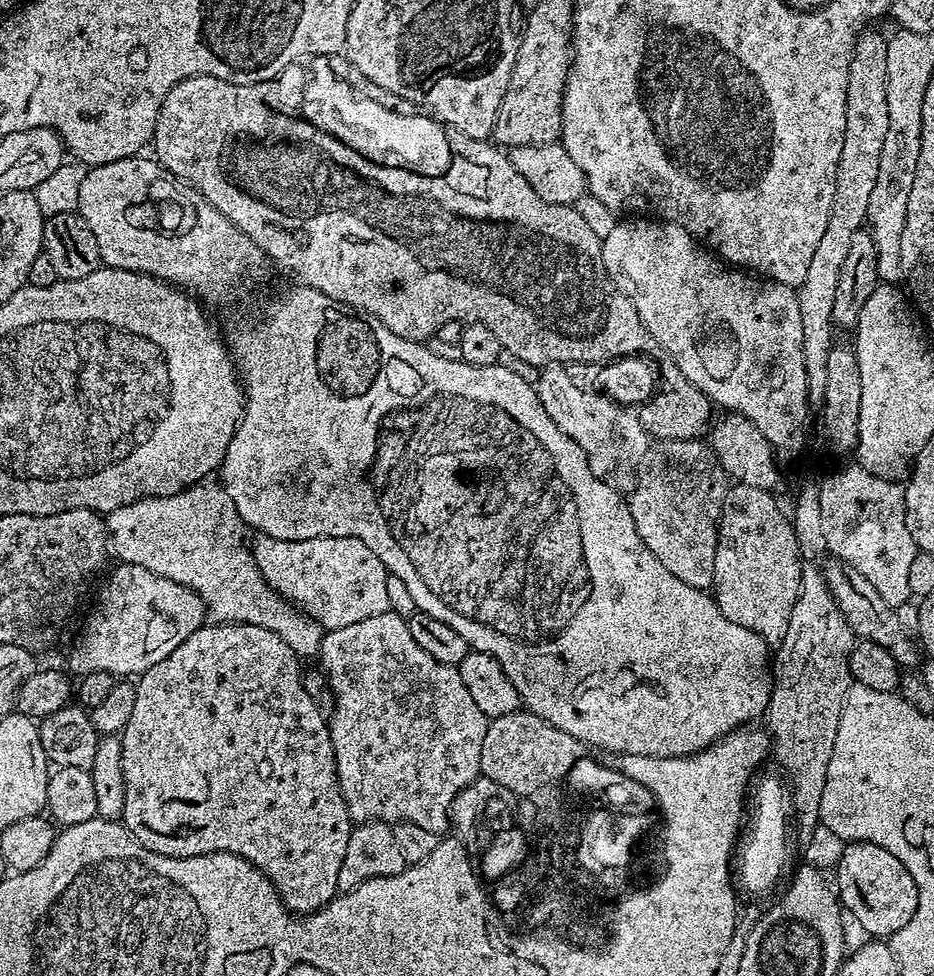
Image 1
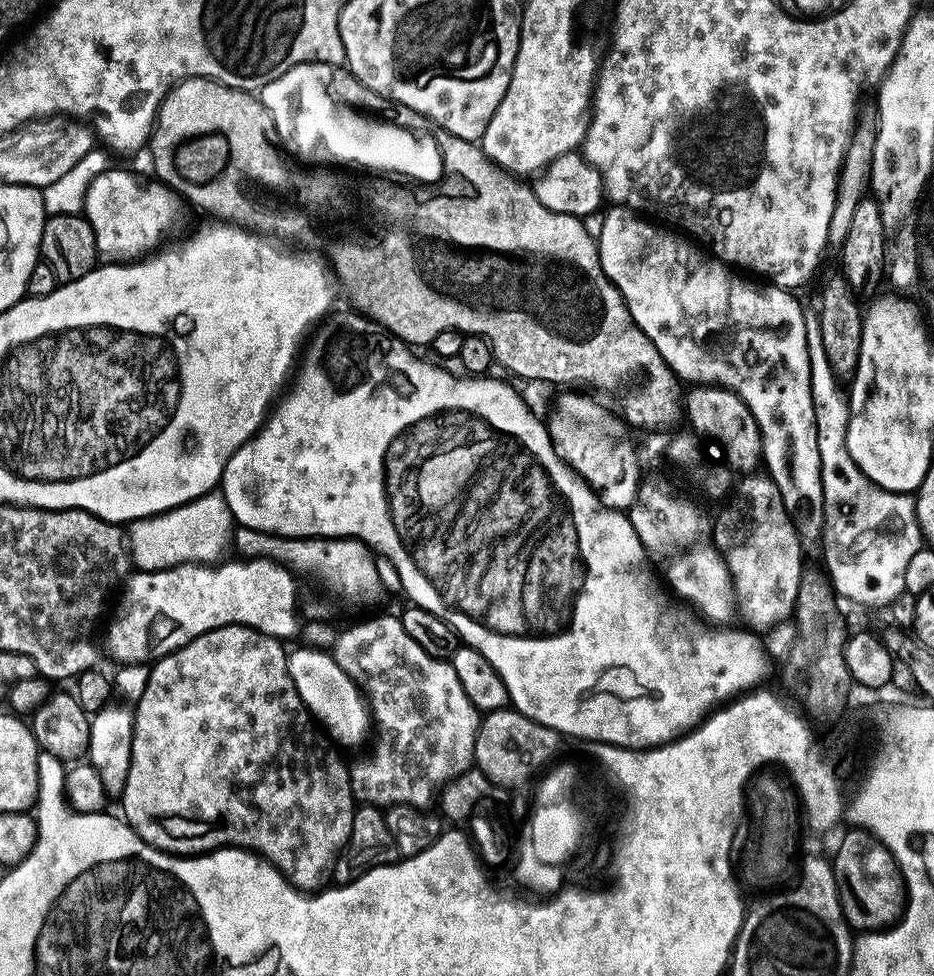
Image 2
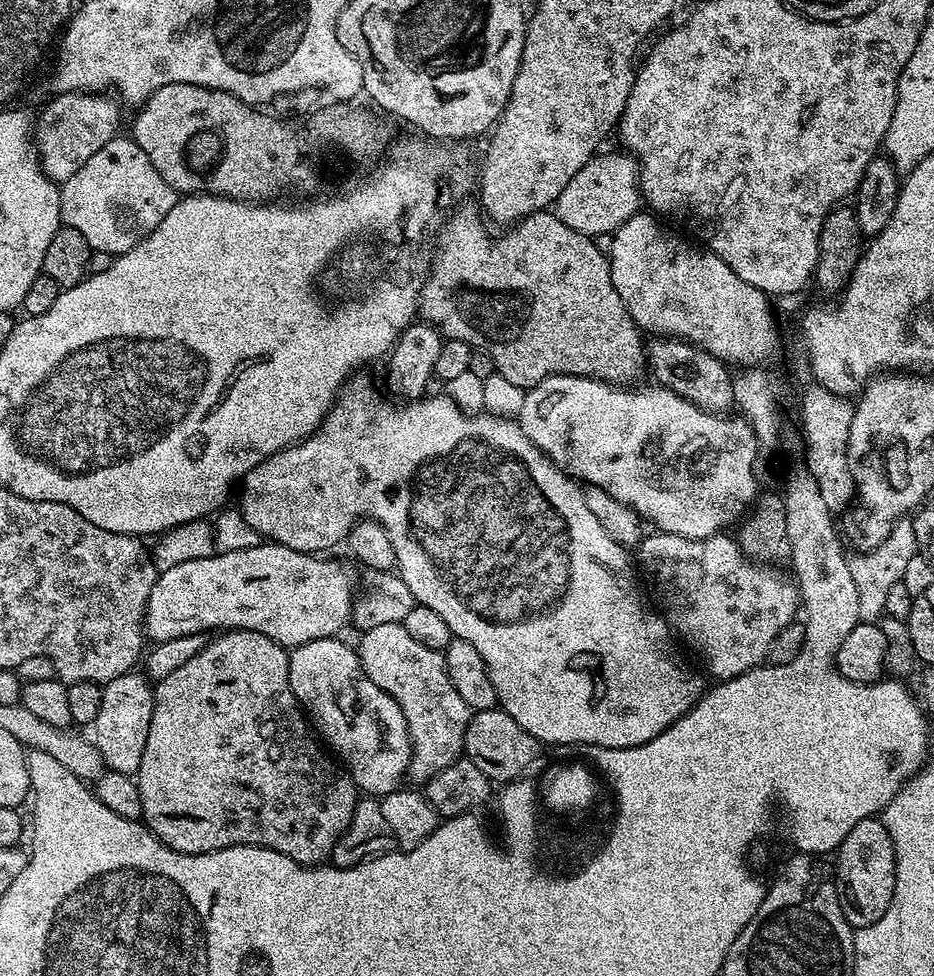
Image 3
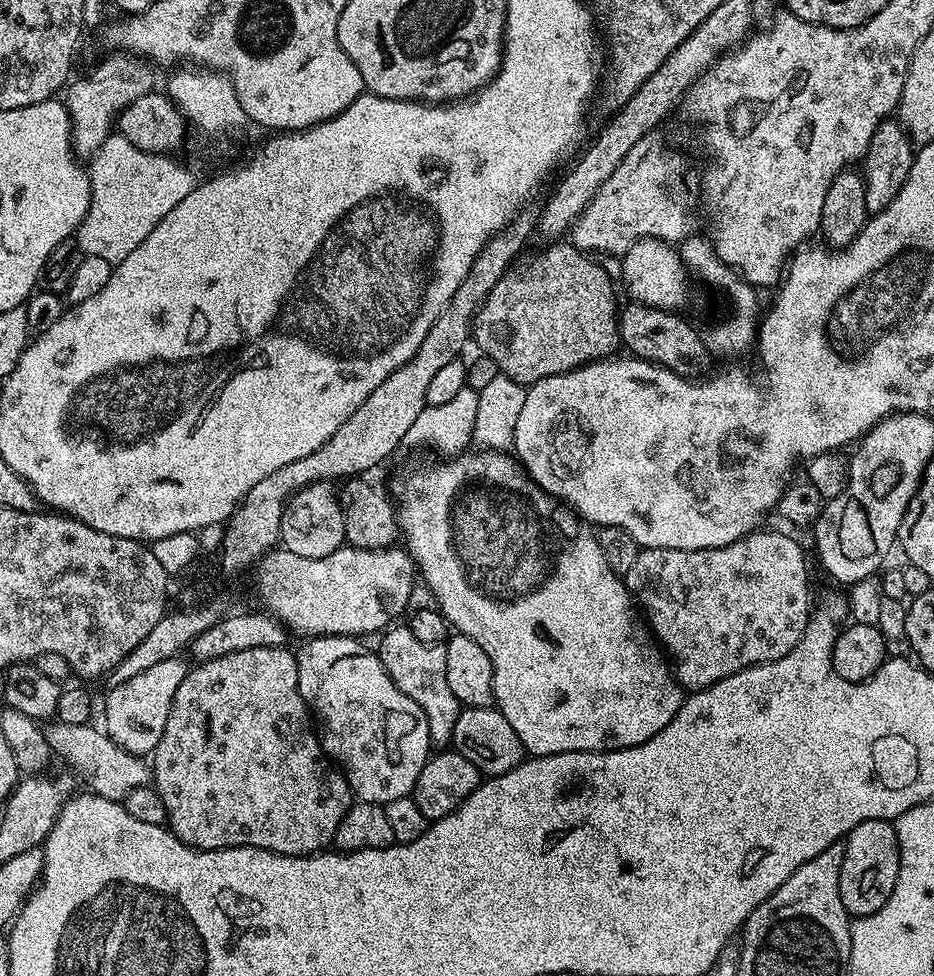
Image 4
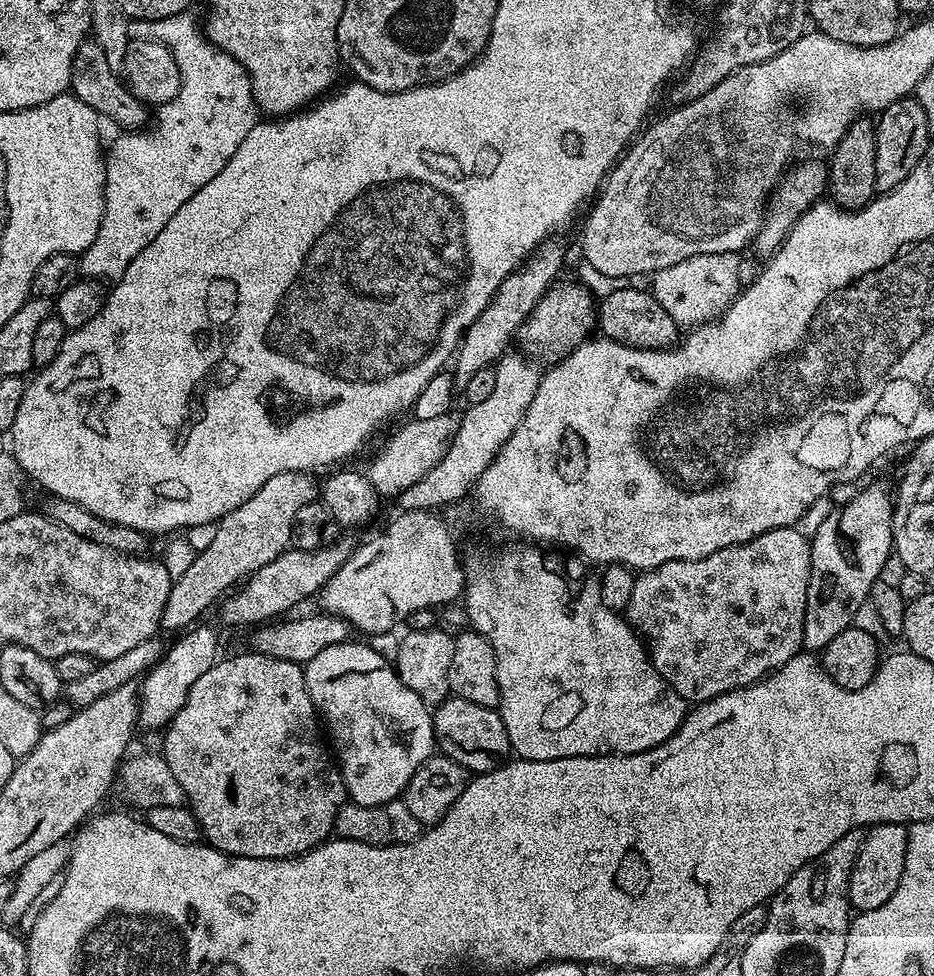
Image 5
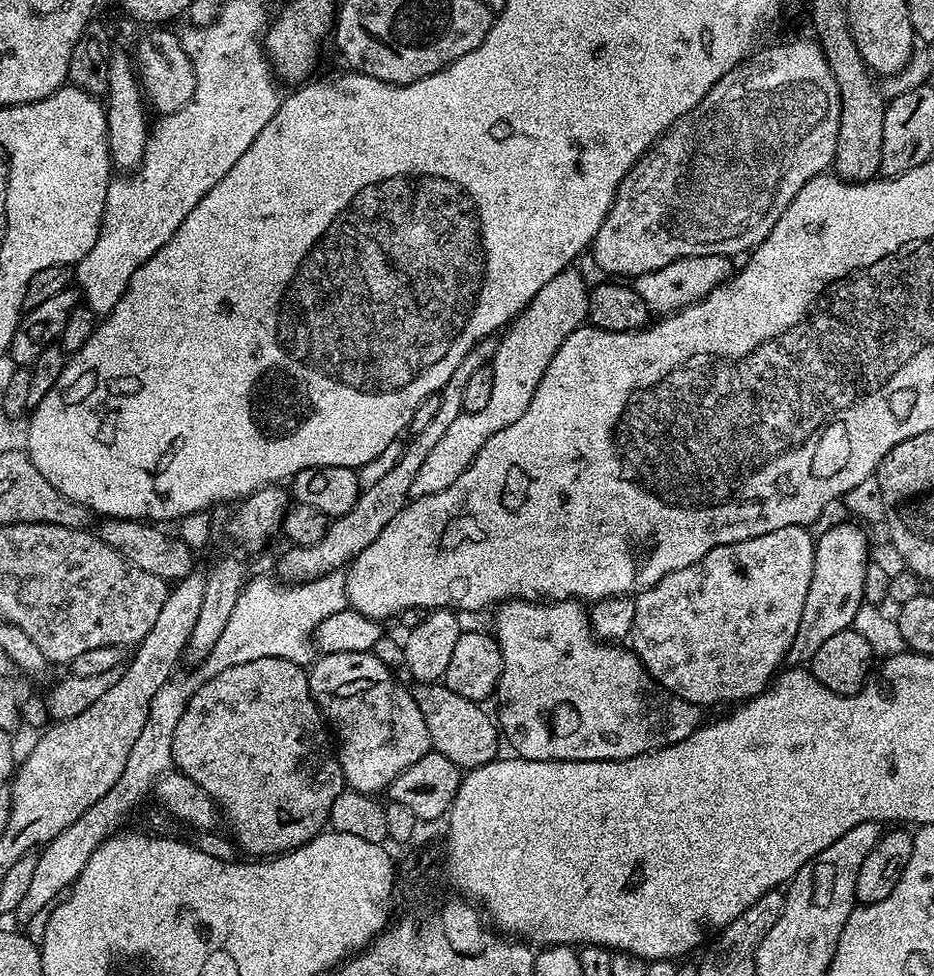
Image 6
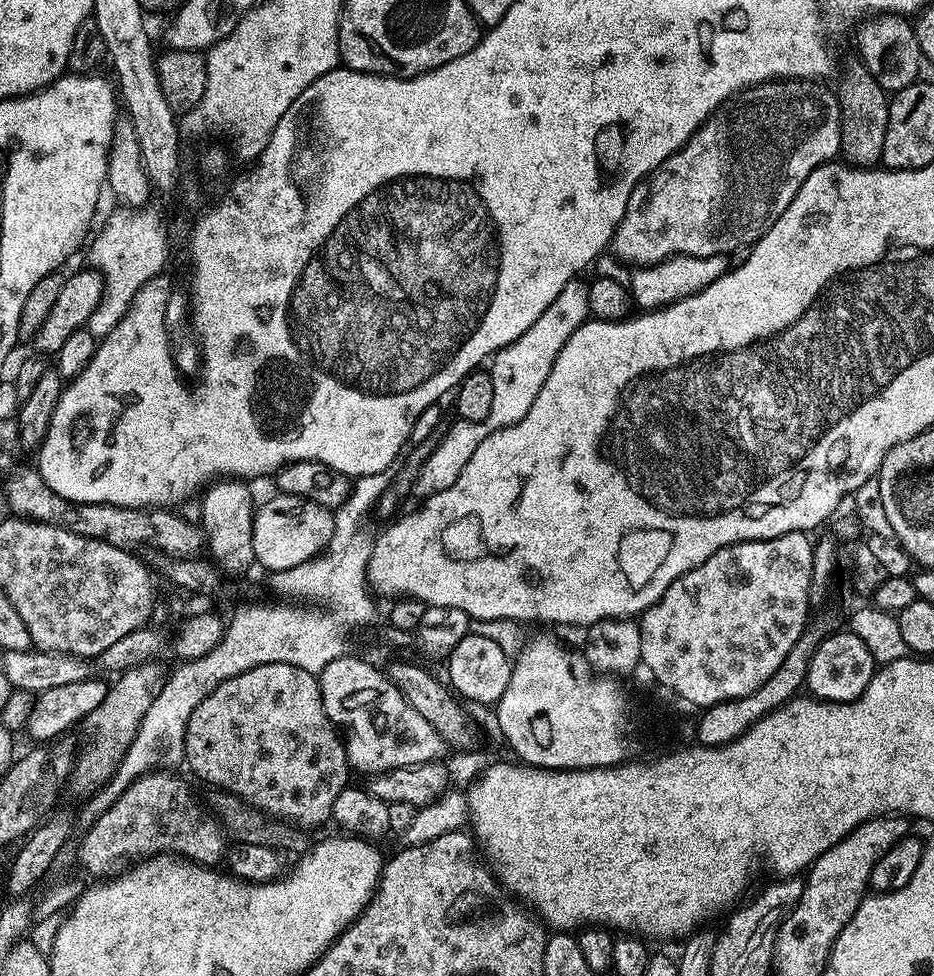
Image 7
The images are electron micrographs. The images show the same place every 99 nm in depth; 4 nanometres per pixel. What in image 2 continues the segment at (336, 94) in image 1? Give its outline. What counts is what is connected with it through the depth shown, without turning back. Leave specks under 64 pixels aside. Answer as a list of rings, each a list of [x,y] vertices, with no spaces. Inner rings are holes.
[[[299,63],[298,66],[292,66],[290,70],[258,90],[260,101],[274,122],[281,143],[286,145],[297,159],[306,160],[306,157],[322,146],[328,153],[339,155],[344,160],[359,160],[370,170],[402,174],[414,180],[422,179],[424,170],[443,171],[445,167],[441,158],[443,149],[439,142],[437,144],[428,136],[418,138],[415,131],[397,126],[393,122],[372,120],[360,115],[363,113],[353,107],[338,104],[329,93],[333,71],[333,67],[329,64]]]

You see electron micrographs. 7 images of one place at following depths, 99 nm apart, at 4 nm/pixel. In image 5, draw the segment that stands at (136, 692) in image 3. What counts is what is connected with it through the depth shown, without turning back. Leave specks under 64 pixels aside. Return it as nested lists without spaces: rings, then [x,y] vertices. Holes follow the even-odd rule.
[[[192,626],[179,637],[180,641],[172,649],[165,651],[157,659],[156,663],[146,672],[142,678],[142,683],[138,688],[138,699],[140,701],[139,727],[158,728],[172,723],[173,718],[182,710],[186,702],[188,692],[210,670],[215,666],[220,648],[220,640],[216,637],[216,632],[212,628],[200,628]]]

